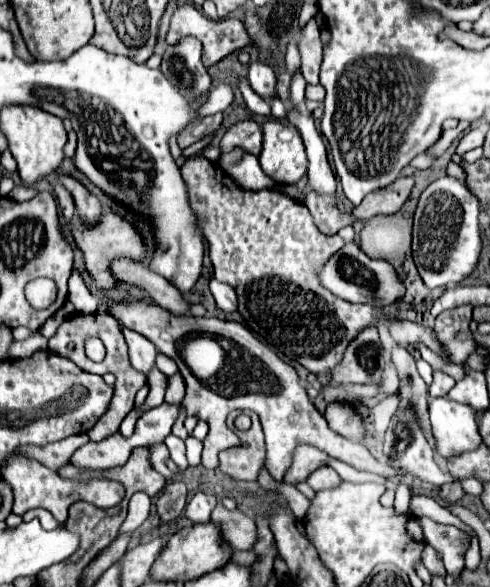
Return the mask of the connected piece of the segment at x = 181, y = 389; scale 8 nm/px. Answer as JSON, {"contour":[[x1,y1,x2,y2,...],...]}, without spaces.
{"contour":[[173,374,169,376,169,384,167,384,167,402,169,404,179,404,185,396,185,382,181,378,181,374]]}

